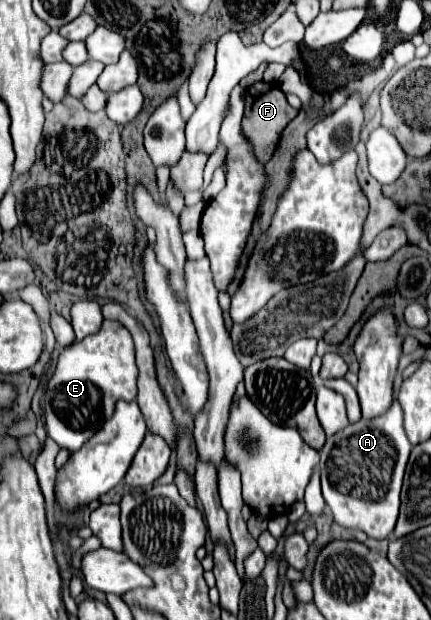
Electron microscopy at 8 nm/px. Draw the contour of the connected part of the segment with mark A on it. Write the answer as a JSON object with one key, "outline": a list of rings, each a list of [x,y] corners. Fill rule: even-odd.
{"outline":[[[396,396],[382,416],[370,420],[362,418],[326,438],[326,444],[320,450],[320,478],[322,496],[334,520],[344,528],[366,532],[374,540],[388,538],[398,520],[402,476],[410,450],[412,444],[406,438],[402,408]]]}

